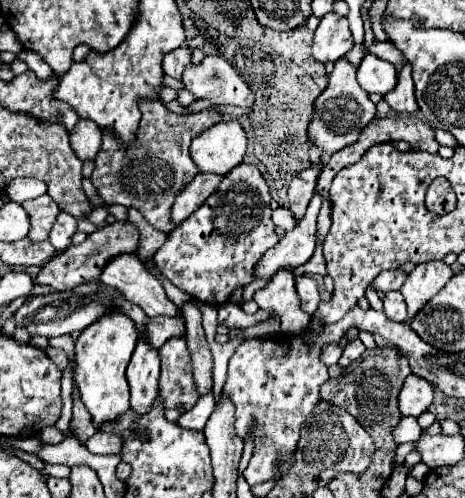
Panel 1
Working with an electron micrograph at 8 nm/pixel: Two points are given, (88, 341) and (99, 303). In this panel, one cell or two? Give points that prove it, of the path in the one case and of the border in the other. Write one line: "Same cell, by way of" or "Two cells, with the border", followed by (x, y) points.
Two cells, with the border (81, 332), (89, 325), (95, 324), (95, 321), (98, 321), (99, 317), (104, 316), (110, 308), (119, 308), (131, 317), (142, 334)

